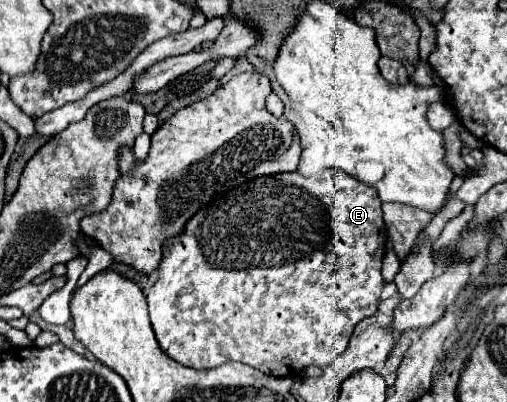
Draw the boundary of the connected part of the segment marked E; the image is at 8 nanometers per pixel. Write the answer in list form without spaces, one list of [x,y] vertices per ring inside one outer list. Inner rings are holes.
[[[328,169],[326,175],[320,175],[320,177],[302,177],[298,171],[266,175],[256,179],[256,183],[236,187],[234,191],[226,193],[222,199],[216,199],[210,207],[198,211],[188,221],[184,233],[170,239],[168,247],[164,247],[164,255],[158,267],[158,281],[150,287],[146,297],[150,323],[156,333],[158,345],[168,357],[194,369],[214,369],[228,361],[242,361],[246,365],[260,369],[266,375],[288,377],[292,373],[304,371],[310,365],[326,367],[348,347],[348,341],[356,323],[374,315],[374,311],[380,305],[380,295],[386,285],[382,279],[380,267],[382,267],[382,257],[386,255],[386,243],[388,243],[380,205],[382,201],[378,199],[378,193],[372,187],[368,187],[366,183],[358,183],[342,169]]]

